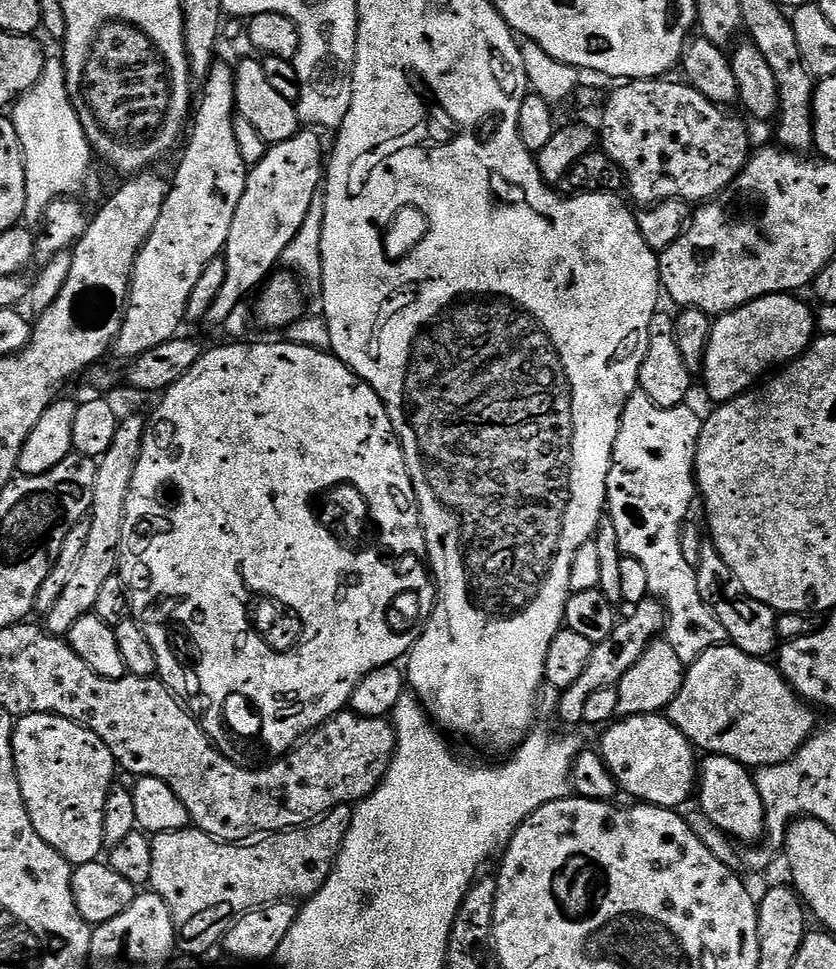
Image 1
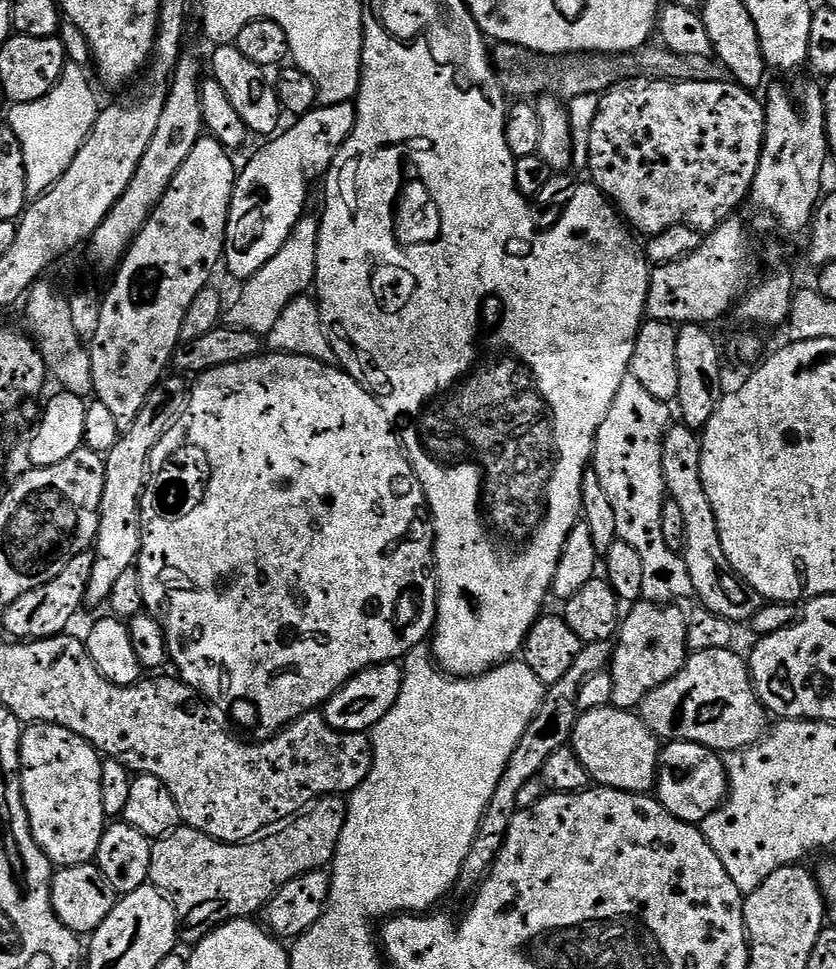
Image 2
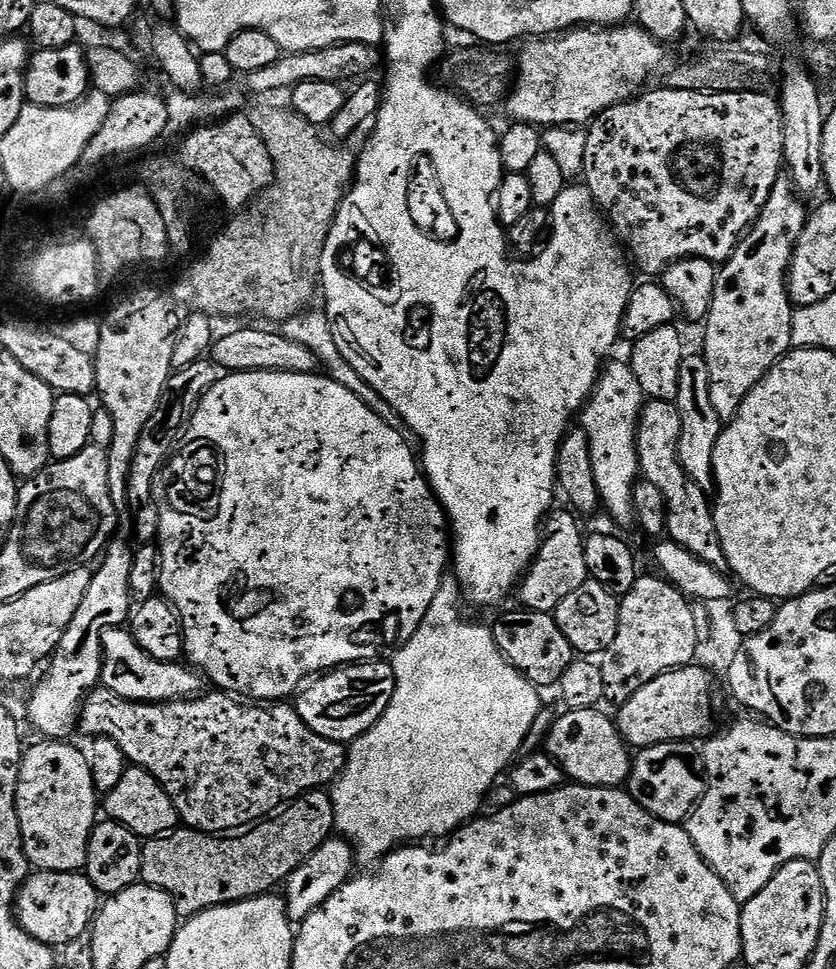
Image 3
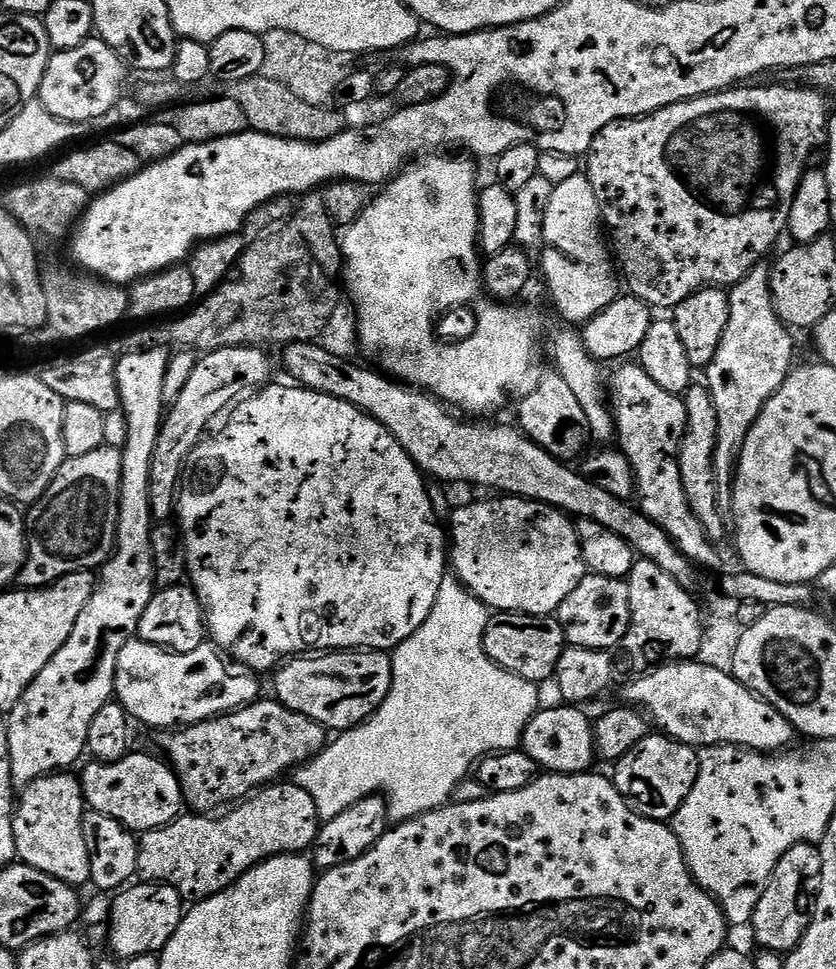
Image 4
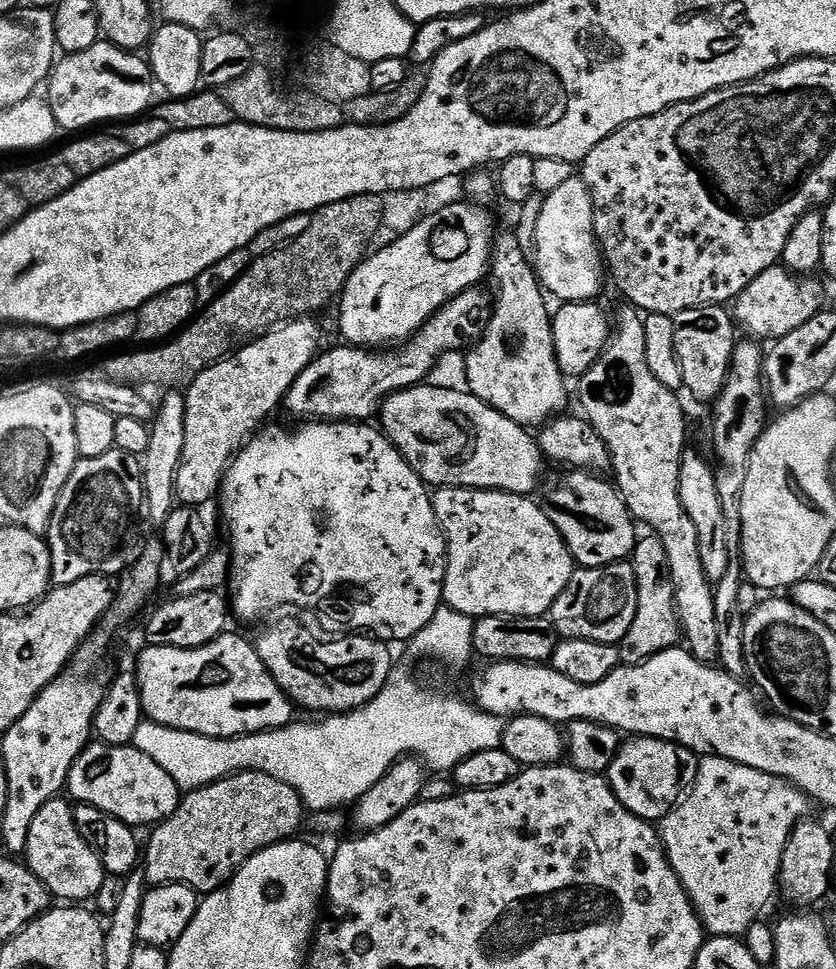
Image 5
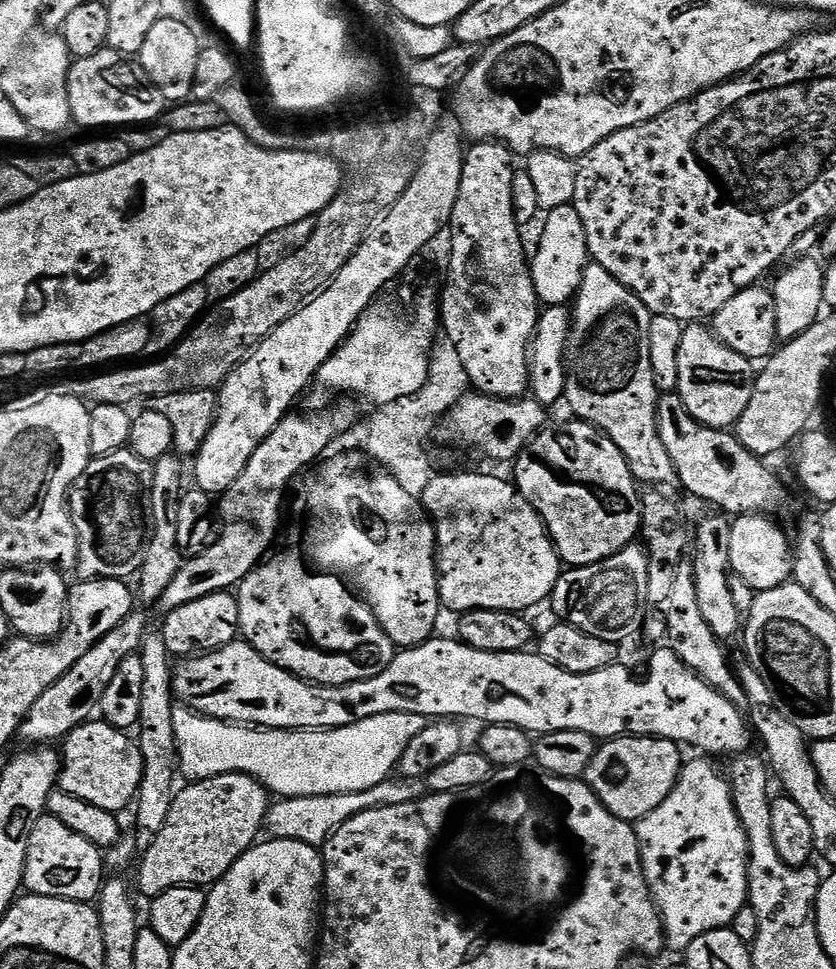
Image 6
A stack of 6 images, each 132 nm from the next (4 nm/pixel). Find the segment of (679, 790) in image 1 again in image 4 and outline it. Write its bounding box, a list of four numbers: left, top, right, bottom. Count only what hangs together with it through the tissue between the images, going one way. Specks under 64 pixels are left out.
[522,706,597,774]

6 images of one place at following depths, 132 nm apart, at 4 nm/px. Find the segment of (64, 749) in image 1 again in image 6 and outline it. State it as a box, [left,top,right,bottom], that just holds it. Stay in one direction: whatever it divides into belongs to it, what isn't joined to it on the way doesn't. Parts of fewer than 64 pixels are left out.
[24,815,106,902]

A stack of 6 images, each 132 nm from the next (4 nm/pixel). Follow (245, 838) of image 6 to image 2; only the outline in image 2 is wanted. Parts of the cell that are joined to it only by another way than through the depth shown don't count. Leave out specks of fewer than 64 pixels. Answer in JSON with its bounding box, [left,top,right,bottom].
[148,795,348,946]

